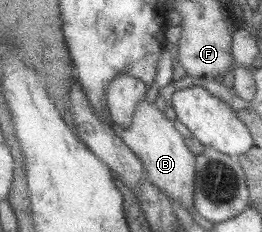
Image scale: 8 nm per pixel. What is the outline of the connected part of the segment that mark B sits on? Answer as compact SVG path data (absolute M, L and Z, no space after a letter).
M143 100L135 105L129 127L125 130L116 128L114 134L122 139L123 144L133 154L136 154L144 166L146 179L159 189L159 193L163 193L170 202L173 201L173 204L177 203L186 211L193 212L194 158L196 156L185 146L184 138L175 130L172 123L153 103L149 104Z

